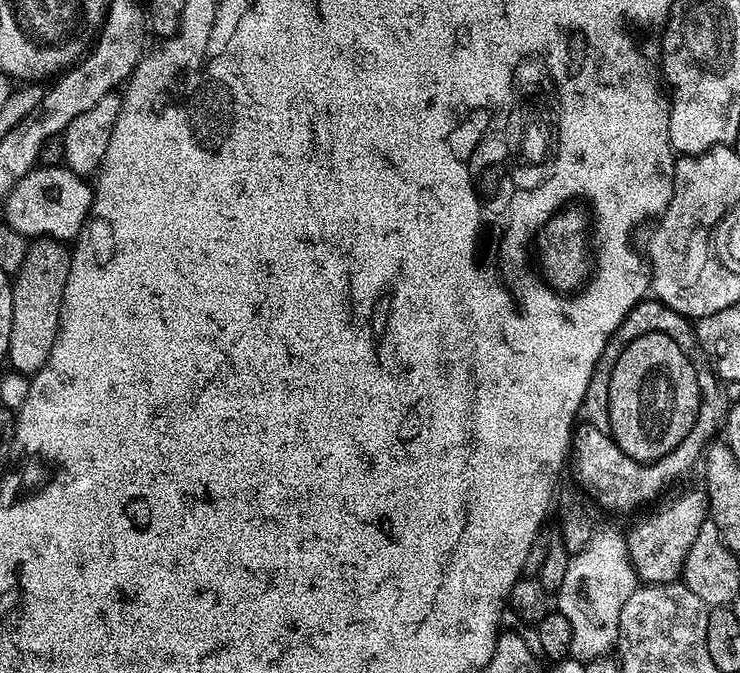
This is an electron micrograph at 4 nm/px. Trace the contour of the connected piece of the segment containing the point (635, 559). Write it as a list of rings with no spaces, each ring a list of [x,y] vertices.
[[[703,491],[684,492],[661,506],[657,512],[644,516],[626,532],[628,558],[641,585],[670,584],[679,581],[684,569],[686,554],[698,538],[698,530],[709,519],[708,498]]]

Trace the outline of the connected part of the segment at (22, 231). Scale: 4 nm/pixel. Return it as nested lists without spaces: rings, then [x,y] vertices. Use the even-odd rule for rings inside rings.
[[[37,166],[24,175],[10,190],[8,201],[2,205],[3,219],[9,228],[14,229],[19,236],[25,238],[51,238],[61,242],[75,241],[88,221],[88,213],[92,210],[93,185],[85,177],[73,172],[67,166]]]

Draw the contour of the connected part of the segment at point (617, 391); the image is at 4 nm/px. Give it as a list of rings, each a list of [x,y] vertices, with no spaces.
[[[652,332],[622,350],[610,376],[609,433],[630,458],[660,462],[677,451],[694,426],[699,408],[698,378],[690,358],[673,338]]]

